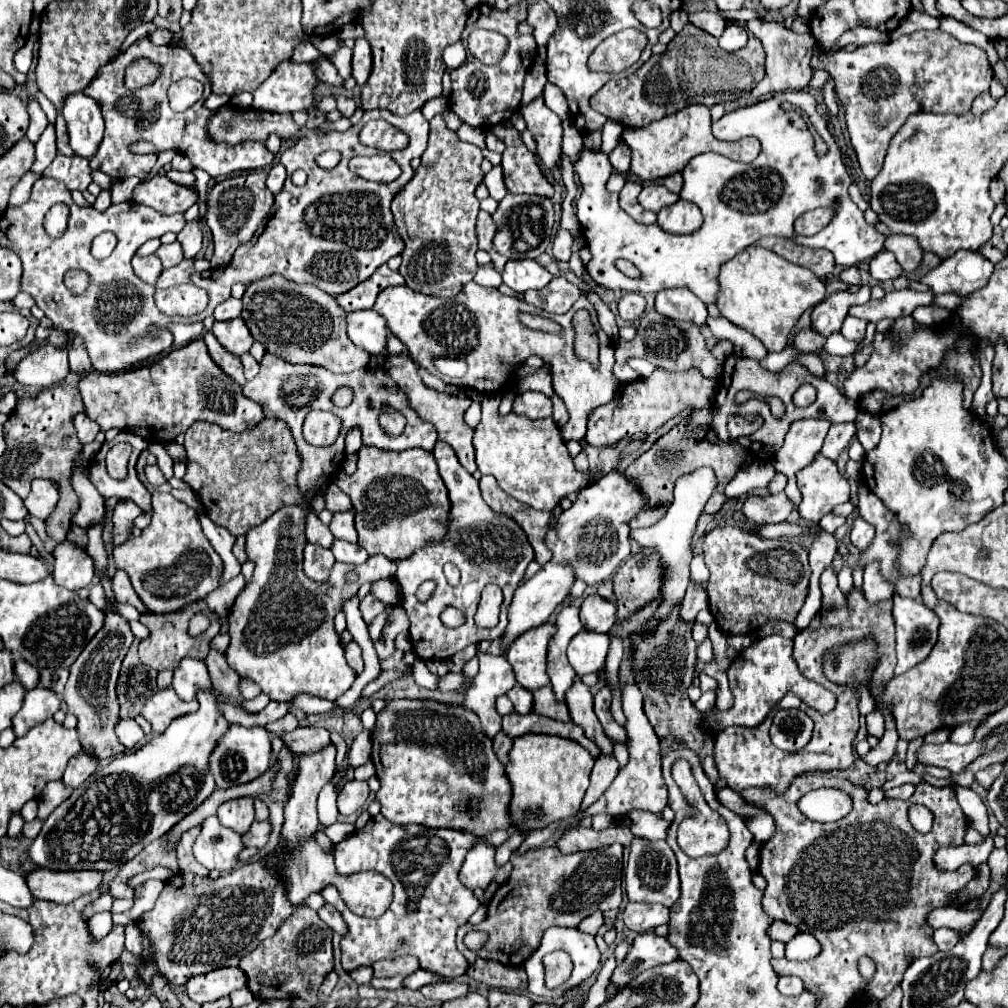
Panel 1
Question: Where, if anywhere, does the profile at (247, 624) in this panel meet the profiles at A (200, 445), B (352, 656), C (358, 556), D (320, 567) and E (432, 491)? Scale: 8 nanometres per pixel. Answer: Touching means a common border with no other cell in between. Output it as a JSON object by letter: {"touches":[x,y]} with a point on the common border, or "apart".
{"A":{"touches":[281,508]},"B":{"touches":[348,663]},"C":{"touches":[350,564]},"D":{"touches":[307,574]},"E":{"touches":[384,556]}}

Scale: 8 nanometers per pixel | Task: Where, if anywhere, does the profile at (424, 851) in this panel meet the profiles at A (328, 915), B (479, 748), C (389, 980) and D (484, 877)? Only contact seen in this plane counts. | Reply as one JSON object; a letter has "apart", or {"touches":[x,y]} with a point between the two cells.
{"A":{"touches":[340,916]},"B":{"touches":[429,826]},"C":{"touches":[399,956]},"D":{"touches":[462,865]}}

